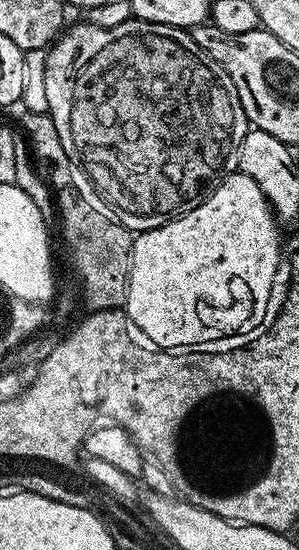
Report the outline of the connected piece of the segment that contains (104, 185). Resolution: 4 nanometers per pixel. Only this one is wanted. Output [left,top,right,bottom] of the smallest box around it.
[44,18,249,233]

